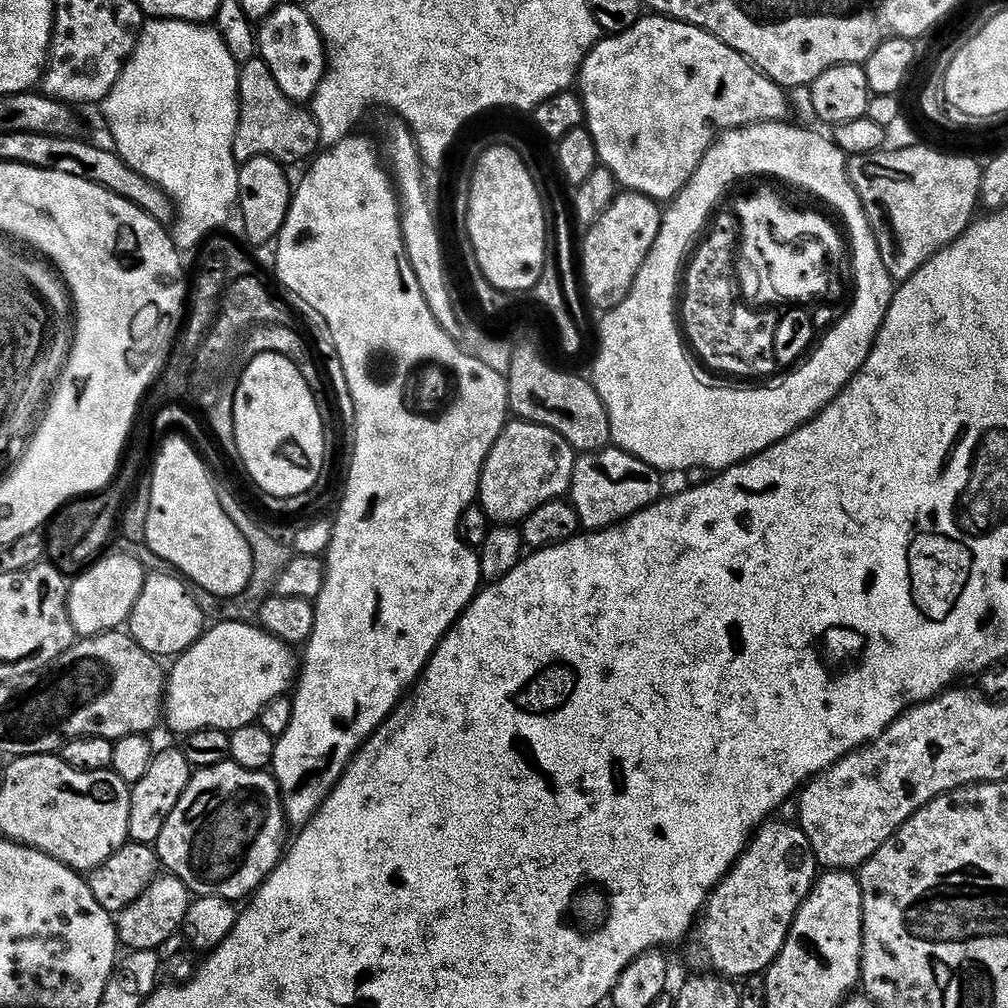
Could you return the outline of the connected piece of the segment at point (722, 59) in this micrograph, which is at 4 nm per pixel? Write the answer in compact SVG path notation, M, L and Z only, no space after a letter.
M659 14L645 15L643 19L625 27L625 32L617 36L608 36L605 40L597 39L593 43L580 67L578 77L578 92L584 105L584 119L589 134L593 136L594 146L597 147L599 163L613 172L613 177L621 189L629 192L637 192L648 196L657 202L671 202L691 180L691 176L698 170L699 163L707 154L718 137L729 129L745 128L751 124L766 123L768 121L787 121L790 114L790 96L780 85L775 84L770 77L764 75L755 64L738 54L726 42L714 38L706 30L698 26L688 24L684 20L671 20L668 16Z

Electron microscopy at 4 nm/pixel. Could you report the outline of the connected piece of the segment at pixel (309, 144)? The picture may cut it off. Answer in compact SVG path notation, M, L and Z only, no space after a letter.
M259 58L240 64L240 121L234 138L234 154L237 161L245 162L259 156L269 156L284 166L313 159L316 147L322 144L322 128L312 121L307 107L282 94L282 86L274 82L270 66Z

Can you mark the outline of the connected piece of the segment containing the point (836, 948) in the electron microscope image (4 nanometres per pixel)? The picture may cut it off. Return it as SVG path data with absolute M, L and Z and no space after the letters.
M848 870L825 871L817 879L812 893L804 899L778 958L768 968L768 981L762 988L763 999L767 1001L772 994L842 994L846 998L851 997L862 980L860 963L863 949L864 899L860 877Z

